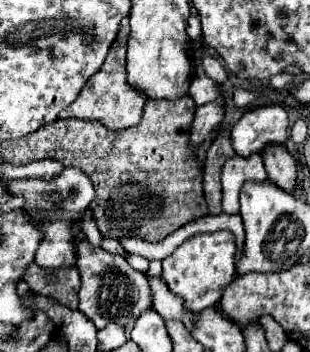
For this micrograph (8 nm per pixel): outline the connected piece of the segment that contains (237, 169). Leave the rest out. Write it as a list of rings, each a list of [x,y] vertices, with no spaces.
[[[239,155],[231,157],[223,165],[223,211],[229,215],[239,213],[239,191],[245,181],[265,181],[267,173],[263,167],[261,155],[253,155],[249,159],[243,159]]]

